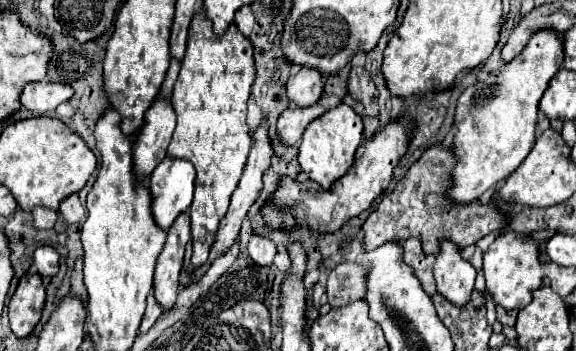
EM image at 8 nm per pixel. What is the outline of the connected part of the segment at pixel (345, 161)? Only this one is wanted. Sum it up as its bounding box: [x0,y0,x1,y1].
[298,103,362,189]

